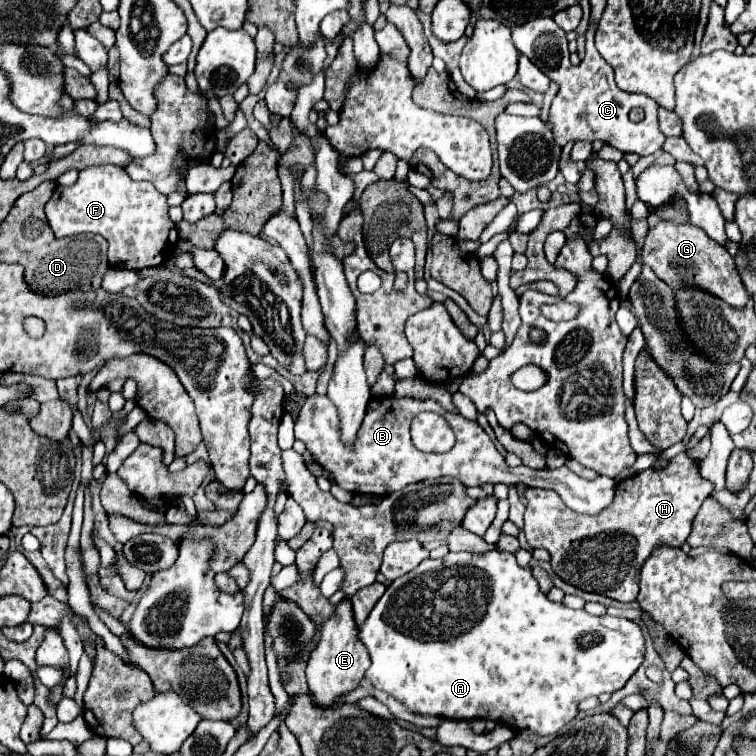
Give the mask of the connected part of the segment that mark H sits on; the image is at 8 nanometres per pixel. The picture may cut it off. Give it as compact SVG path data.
M686 452L674 456L664 468L648 468L616 484L614 500L610 508L604 508L598 516L578 514L566 504L554 490L528 488L526 490L526 514L524 514L524 532L532 548L546 548L552 556L554 572L568 584L610 596L614 600L632 602L638 596L638 576L644 560L648 558L648 548L656 544L682 546L692 530L692 520L702 506L702 502L714 492L714 484L700 476L700 464L696 458L690 458Z

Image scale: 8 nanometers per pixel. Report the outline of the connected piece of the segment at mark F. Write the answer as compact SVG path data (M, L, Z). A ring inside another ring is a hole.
M114 164L82 168L74 186L56 186L46 204L46 216L58 238L80 232L102 234L110 244L108 260L116 268L144 270L162 266L170 258L170 248L174 254L174 246L178 244L178 230L174 222L170 226L166 196L150 182L132 180L126 170Z

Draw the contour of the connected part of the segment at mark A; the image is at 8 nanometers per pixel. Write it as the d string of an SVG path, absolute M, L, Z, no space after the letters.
M490 550L484 554L478 552L448 552L444 558L426 558L418 568L410 570L406 576L394 580L384 596L378 600L378 604L372 608L366 624L360 626L360 640L366 644L370 652L371 665L365 673L365 678L378 690L388 692L398 702L402 702L410 712L422 714L422 716L438 716L438 718L450 718L450 720L494 720L500 724L510 726L512 730L530 730L540 736L556 734L562 730L580 710L580 700L588 696L600 696L604 692L612 694L620 690L628 678L638 670L638 666L644 660L644 638L638 624L626 620L626 618L614 618L614 616L592 616L586 610L572 610L564 606L562 602L552 602L548 596L540 590L538 580L532 576L530 568L522 568L514 554L504 550Z

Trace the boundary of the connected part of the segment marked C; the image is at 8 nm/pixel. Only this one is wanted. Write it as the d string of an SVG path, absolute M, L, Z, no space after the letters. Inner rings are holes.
M538 18L514 26L512 40L518 52L526 54L550 80L558 82L558 94L552 100L550 116L548 116L548 124L552 128L552 136L556 144L564 146L576 140L604 140L606 144L618 148L620 152L636 152L638 156L654 154L656 150L662 148L666 136L658 128L658 118L656 118L658 104L648 96L622 92L616 86L614 70L610 68L610 64L606 64L606 60L602 60L602 56L594 48L592 28L588 28L586 34L586 56L576 68L568 58L566 32L552 18ZM634 106L640 106L646 112L646 118L638 124L628 118L628 112Z

